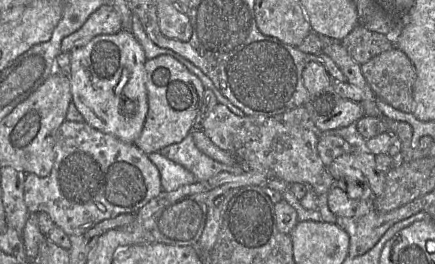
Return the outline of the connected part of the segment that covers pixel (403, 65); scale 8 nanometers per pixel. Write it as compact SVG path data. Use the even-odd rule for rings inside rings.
M393 47L362 64L361 71L378 99L404 113L412 111L415 69L404 52Z

